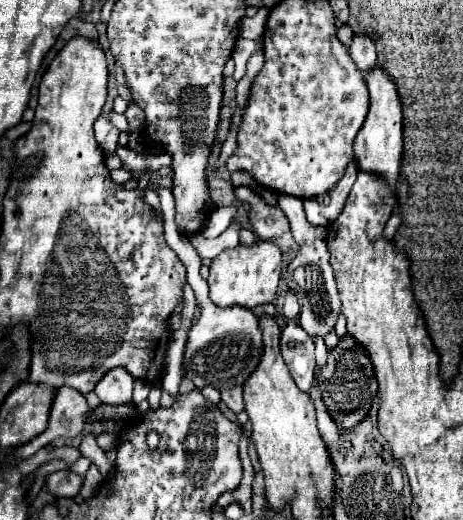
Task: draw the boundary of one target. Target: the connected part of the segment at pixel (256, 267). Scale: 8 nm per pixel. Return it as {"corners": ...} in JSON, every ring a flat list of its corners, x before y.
{"corners":[[259,241,251,247,237,245,235,249,223,251,219,257,213,259,209,267,209,297,213,303,219,307,231,307,231,305,241,305,241,307,257,307,271,303,277,293,277,283,281,275,281,251,277,245,269,241]]}

